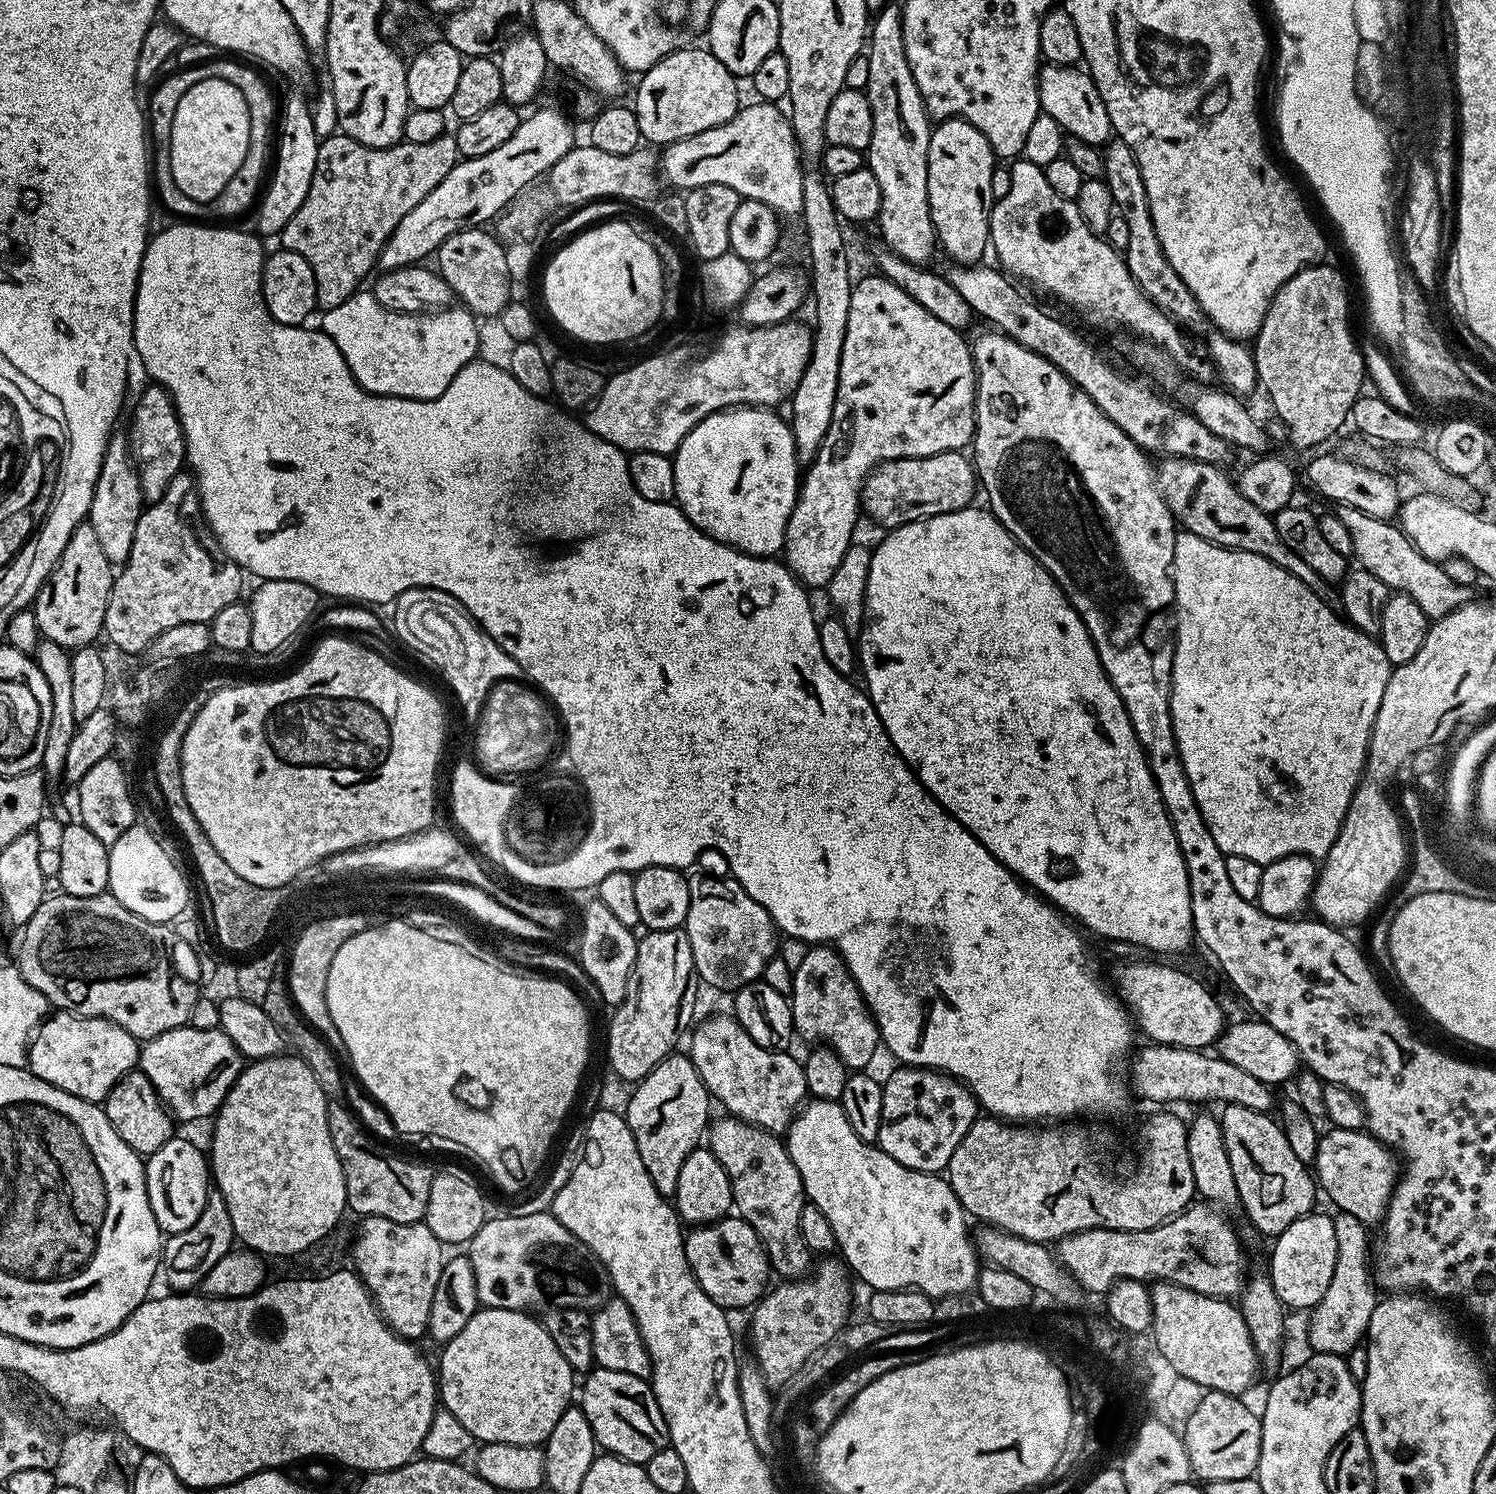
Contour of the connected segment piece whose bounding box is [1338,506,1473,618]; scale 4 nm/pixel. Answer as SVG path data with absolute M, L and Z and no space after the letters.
M1347 506L1341 507L1338 515L1342 522L1346 522L1346 528L1354 538L1354 556L1355 559L1360 559L1359 567L1374 574L1374 578L1380 579L1381 582L1386 582L1386 586L1393 593L1401 592L1414 598L1414 602L1422 606L1429 618L1450 614L1455 608L1460 608L1473 599L1473 589L1467 584L1454 582L1454 578L1446 574L1443 563L1422 554L1422 550L1401 530L1399 523L1379 520L1367 516L1362 510Z

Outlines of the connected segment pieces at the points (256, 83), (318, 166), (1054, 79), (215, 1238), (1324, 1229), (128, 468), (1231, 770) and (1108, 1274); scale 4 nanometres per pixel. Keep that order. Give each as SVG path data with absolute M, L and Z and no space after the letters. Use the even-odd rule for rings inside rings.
M224 59L228 60L212 60L209 64L198 65L197 68L184 68L181 72L166 77L165 80L161 79L155 87L159 92L181 92L181 94L184 94L186 90L190 90L190 86L194 86L201 78L217 76L220 80L229 80L231 84L238 86L238 90L242 90L242 98L246 98L246 106L250 114L252 137L250 138L250 146L246 150L246 158L242 158L242 166L238 166L240 200L244 200L244 204L255 205L258 200L258 193L265 183L266 173L270 168L270 141L273 139L274 125L278 120L278 100L276 104L271 90L268 89L267 82L254 69L239 64L239 62L244 63L239 59ZM268 139L270 139L269 144Z
M333 134L320 140L310 190L294 218L290 218L280 231L278 243L283 251L302 254L302 258L310 262L316 283L316 307L321 313L334 310L334 306L342 306L346 298L358 291L368 271L377 267L380 251L390 234L394 234L398 222L402 222L402 218L406 218L406 214L410 214L410 210L414 210L414 206L418 206L418 202L422 202L422 198L426 198L426 194L430 194L446 174L450 174L459 156L456 138L452 134L434 138L434 142L401 142L389 148L366 146L343 134Z
M1045 63L1038 73L1040 81L1040 110L1057 122L1061 131L1087 144L1103 146L1113 139L1110 114L1106 114L1106 102L1098 94L1098 86L1083 67L1066 68Z
M209 1191L206 1206L202 1206L202 1214L198 1214L198 1222L190 1226L190 1230L173 1232L162 1244L162 1276L168 1279L169 1289L184 1294L195 1289L206 1274L228 1252L233 1251L236 1231L230 1222L230 1210L226 1210L226 1198L218 1191Z
M1319 1210L1298 1218L1294 1226L1286 1226L1281 1236L1275 1237L1272 1248L1272 1285L1278 1294L1280 1303L1288 1310L1311 1310L1326 1294L1330 1287L1330 1278L1334 1278L1334 1262L1338 1262L1338 1234L1334 1230L1334 1219L1331 1215L1323 1216Z
M113 435L104 455L102 474L98 476L98 486L94 492L94 502L88 511L88 520L94 526L109 562L114 566L122 566L130 558L130 550L134 546L134 530L145 507L140 474L132 459L132 449L123 435Z
M1181 531L1174 544L1172 585L1176 595L1176 649L1170 690L1170 718L1190 790L1198 802L1198 810L1202 810L1202 818L1210 834L1214 834L1214 842L1218 842L1218 850L1222 850L1225 856L1251 858L1262 865L1287 856L1327 856L1330 846L1334 846L1338 838L1350 802L1364 775L1374 718L1378 714L1378 706L1382 706L1382 694L1386 694L1386 682L1390 682L1394 665L1380 651L1379 639L1357 630L1343 615L1330 610L1305 582L1260 554L1224 548L1198 534Z
M1196 1202L1187 1210L1180 1213L1179 1216L1172 1217L1167 1220L1165 1224L1160 1224L1157 1228L1150 1230L1142 1230L1141 1232L1123 1232L1122 1230L1110 1230L1109 1228L1095 1228L1094 1230L1086 1230L1085 1232L1075 1232L1069 1236L1065 1236L1058 1244L1058 1259L1063 1264L1064 1269L1067 1270L1077 1282L1080 1283L1081 1288L1085 1293L1092 1294L1092 1292L1100 1292L1100 1294L1107 1293L1108 1289L1113 1288L1120 1280L1143 1280L1145 1282L1163 1282L1165 1284L1177 1284L1183 1288L1194 1290L1203 1296L1219 1296L1221 1298L1236 1298L1239 1297L1245 1283L1246 1275L1244 1271L1247 1270L1248 1264L1244 1261L1244 1248L1240 1245L1240 1236L1236 1233L1236 1228L1228 1220L1229 1217L1223 1211L1217 1210L1215 1207L1209 1206L1204 1202Z

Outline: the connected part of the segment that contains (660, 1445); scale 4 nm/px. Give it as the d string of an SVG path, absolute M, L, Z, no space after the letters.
M599 1366L593 1367L583 1380L584 1389L578 1392L578 1407L590 1422L597 1445L607 1455L631 1464L645 1465L658 1454L658 1450L669 1447L666 1418L662 1418L662 1410L648 1380Z

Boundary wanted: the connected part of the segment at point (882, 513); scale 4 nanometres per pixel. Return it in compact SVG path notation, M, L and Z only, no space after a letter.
M963 451L939 452L933 456L907 456L879 464L864 482L863 511L884 530L891 530L969 507L975 501L972 499L976 496L976 488L978 492L978 477L973 461L964 455Z

